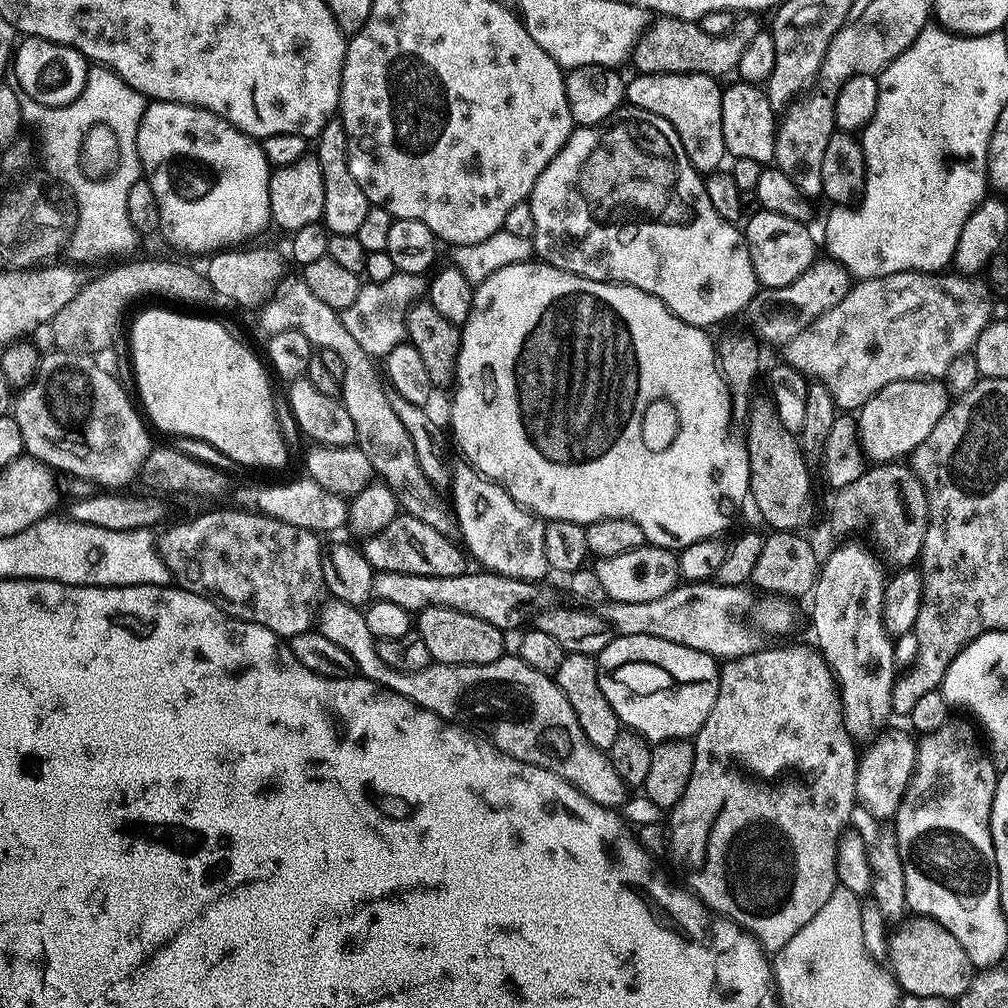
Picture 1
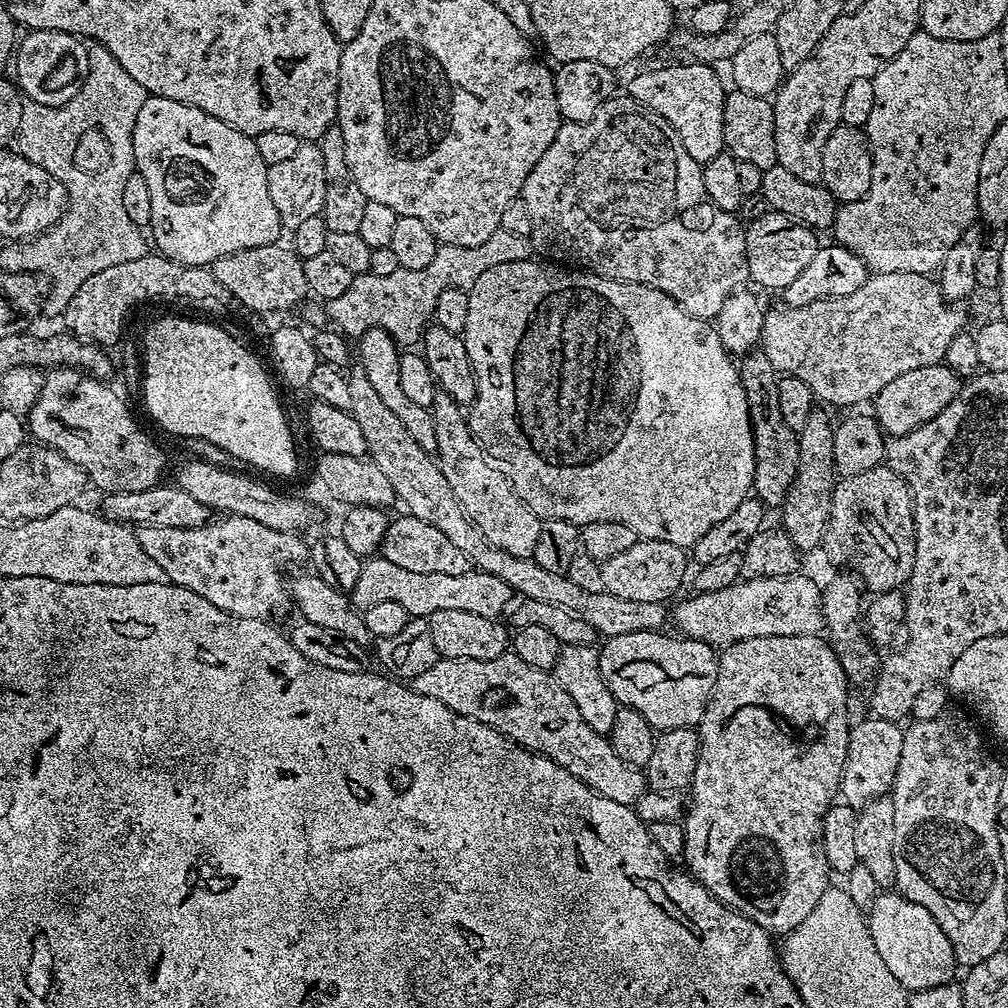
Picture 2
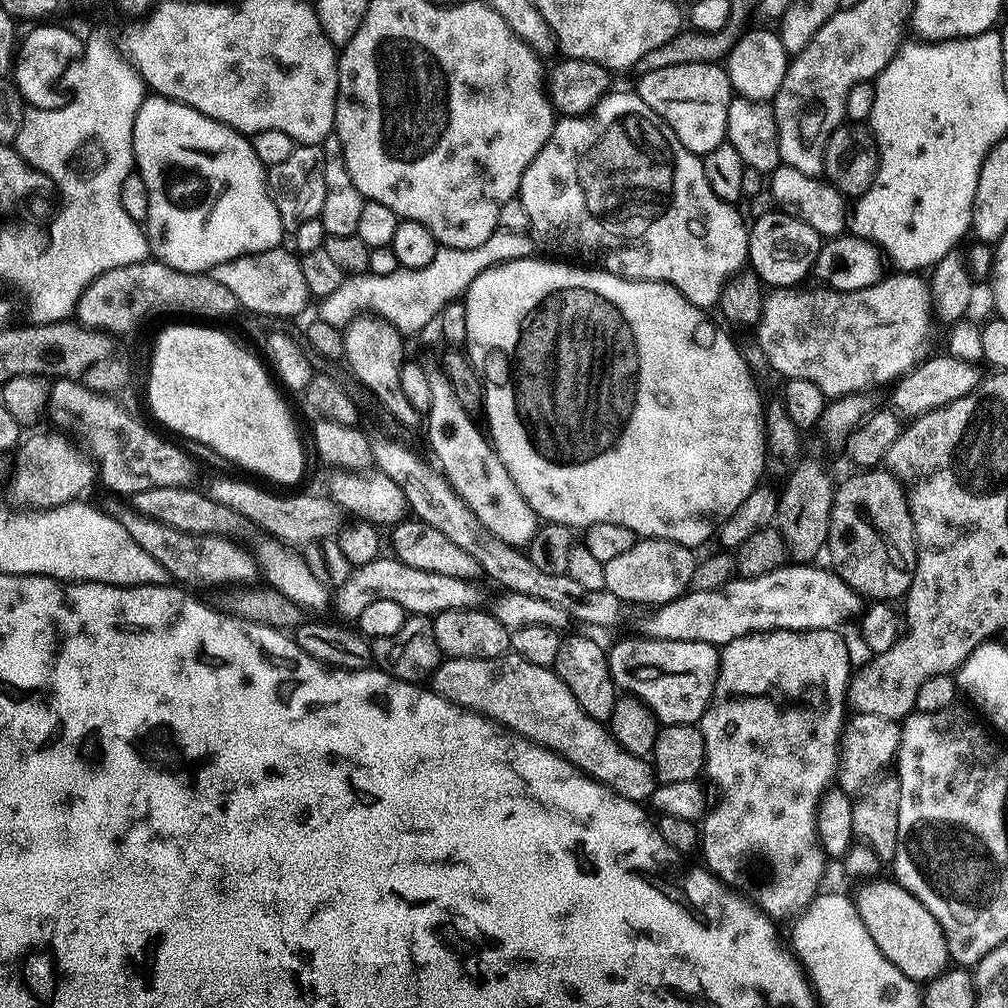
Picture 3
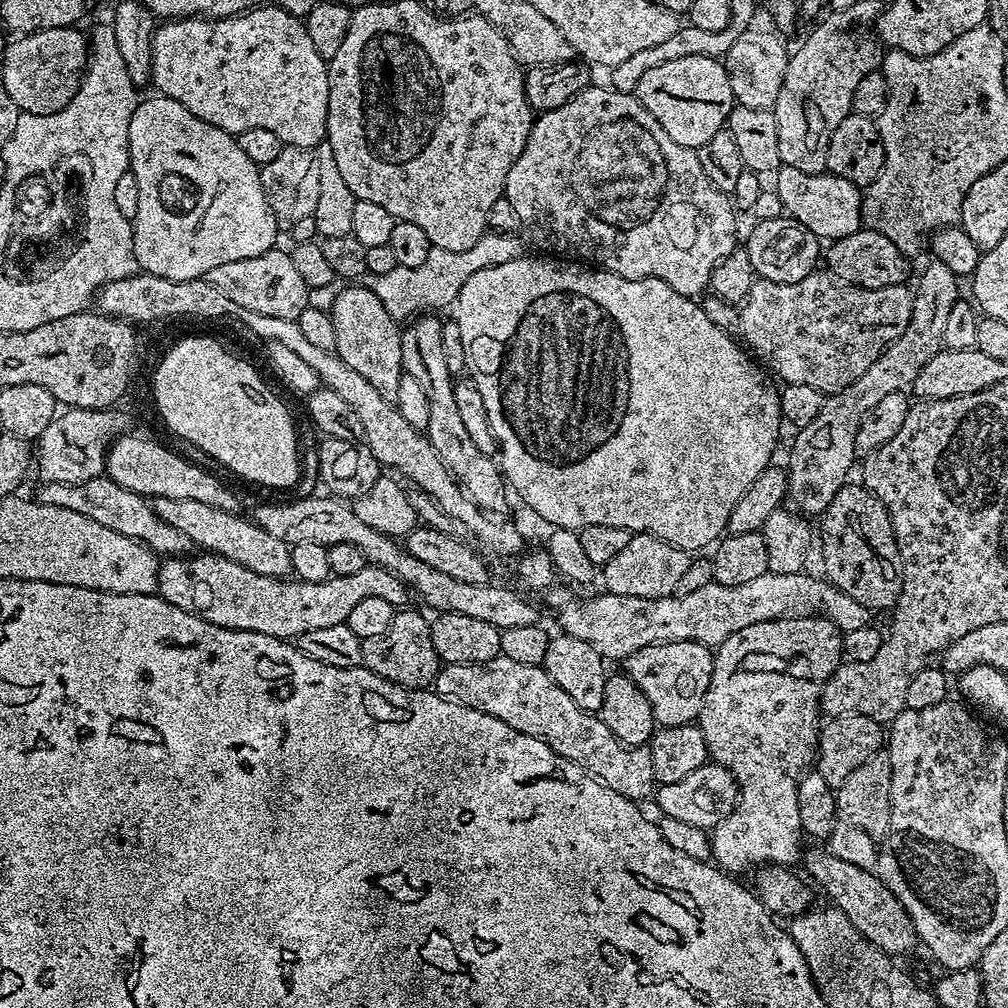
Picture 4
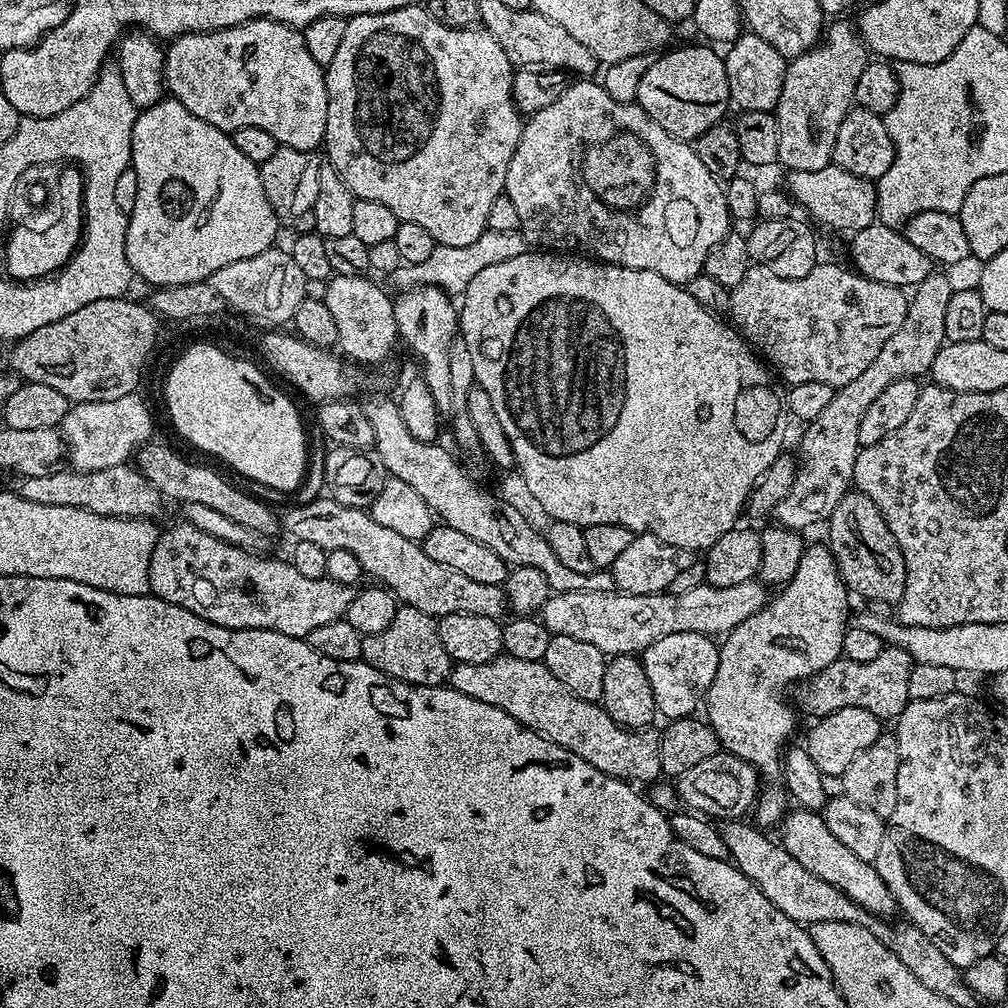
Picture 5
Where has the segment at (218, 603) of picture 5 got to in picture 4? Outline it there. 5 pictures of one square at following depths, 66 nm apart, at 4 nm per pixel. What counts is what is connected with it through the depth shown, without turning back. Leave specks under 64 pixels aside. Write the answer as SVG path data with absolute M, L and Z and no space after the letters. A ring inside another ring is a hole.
M185 554L165 559L160 566L160 587L159 595L165 600L172 601L187 612L194 612L203 620L210 621L223 628L237 628L247 632L257 632L273 636L279 640L291 641L306 634L306 630L319 630L326 626L338 626L347 624L350 618L350 610L358 606L358 602L366 598L386 598L386 602L400 606L407 596L410 596L409 589L390 570L379 568L376 564L365 563L362 570L355 574L345 576L329 576L327 580L318 582L306 582L299 578L281 578L279 576L267 576L266 574L255 573L238 562L217 556L215 554Z

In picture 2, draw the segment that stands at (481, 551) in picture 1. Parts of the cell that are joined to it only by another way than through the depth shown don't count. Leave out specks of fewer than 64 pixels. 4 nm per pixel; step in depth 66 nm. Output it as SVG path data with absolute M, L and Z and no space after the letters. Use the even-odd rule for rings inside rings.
M447 394L437 395L435 404L430 409L434 422L435 459L440 465L454 498L464 507L472 525L484 535L484 539L494 546L506 550L506 554L531 557L538 542L541 517L536 516L520 500L512 487L511 479L504 476L488 461L486 453L480 449L478 441L472 437L472 428L464 417L465 409Z

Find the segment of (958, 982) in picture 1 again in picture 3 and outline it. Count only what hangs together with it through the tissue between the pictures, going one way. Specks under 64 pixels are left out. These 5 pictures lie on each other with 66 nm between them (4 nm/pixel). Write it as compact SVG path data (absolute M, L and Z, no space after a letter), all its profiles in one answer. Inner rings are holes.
M872 878L857 890L854 903L870 938L874 938L874 946L882 950L882 954L906 978L917 982L927 982L940 975L949 967L950 957L944 938L944 932L938 922L914 894L910 894L895 879L880 880Z

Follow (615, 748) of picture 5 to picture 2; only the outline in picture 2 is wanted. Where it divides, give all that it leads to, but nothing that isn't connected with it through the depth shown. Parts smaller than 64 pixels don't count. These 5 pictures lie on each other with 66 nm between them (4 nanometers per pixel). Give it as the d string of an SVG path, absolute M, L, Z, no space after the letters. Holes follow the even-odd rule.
M511 654L489 660L442 658L430 666L426 674L418 674L418 678L410 681L410 686L418 694L436 698L442 706L450 706L450 710L458 714L497 728L523 748L550 758L600 796L635 806L649 791L645 773L621 758L605 733L595 732L586 724L586 718L578 714L578 706L574 706L570 694L566 694L549 673L526 666L522 658Z

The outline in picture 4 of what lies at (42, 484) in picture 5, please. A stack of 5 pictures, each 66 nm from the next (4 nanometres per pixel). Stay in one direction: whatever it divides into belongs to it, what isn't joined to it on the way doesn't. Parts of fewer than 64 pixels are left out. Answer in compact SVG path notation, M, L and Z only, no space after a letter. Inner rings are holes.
M107 474L95 476L86 482L77 484L49 483L38 493L39 499L50 506L69 508L98 522L102 526L110 526L110 530L118 530L120 534L126 534L135 540L141 540L148 548L151 548L160 558L183 556L193 551L194 545L182 530L174 530L162 518L158 518L153 501L142 493L122 486L111 480Z

